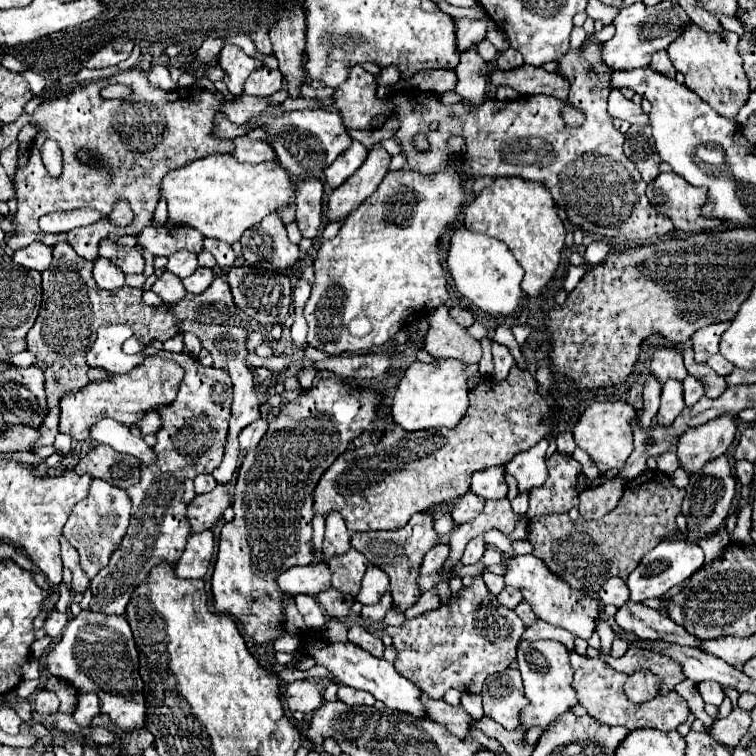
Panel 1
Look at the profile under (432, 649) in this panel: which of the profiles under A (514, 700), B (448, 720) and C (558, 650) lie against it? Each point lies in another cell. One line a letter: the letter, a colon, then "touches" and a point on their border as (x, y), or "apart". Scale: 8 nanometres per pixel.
A: touches (490, 675)
B: touches (430, 697)
C: touches (516, 649)

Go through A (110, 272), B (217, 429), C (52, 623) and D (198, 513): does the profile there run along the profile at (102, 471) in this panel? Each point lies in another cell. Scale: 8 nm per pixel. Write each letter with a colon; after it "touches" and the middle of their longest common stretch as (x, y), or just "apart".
A: apart
B: touches (138, 477)
C: apart
D: apart

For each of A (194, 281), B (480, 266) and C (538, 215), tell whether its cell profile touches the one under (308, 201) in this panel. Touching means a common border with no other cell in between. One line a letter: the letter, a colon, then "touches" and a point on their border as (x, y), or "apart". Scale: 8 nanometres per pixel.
A: apart
B: apart
C: apart

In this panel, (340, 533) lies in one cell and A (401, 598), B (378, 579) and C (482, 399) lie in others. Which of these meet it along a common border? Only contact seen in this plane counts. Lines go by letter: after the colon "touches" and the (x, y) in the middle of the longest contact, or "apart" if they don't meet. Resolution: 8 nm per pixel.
A: touches (350, 539)
B: apart
C: touches (342, 518)

